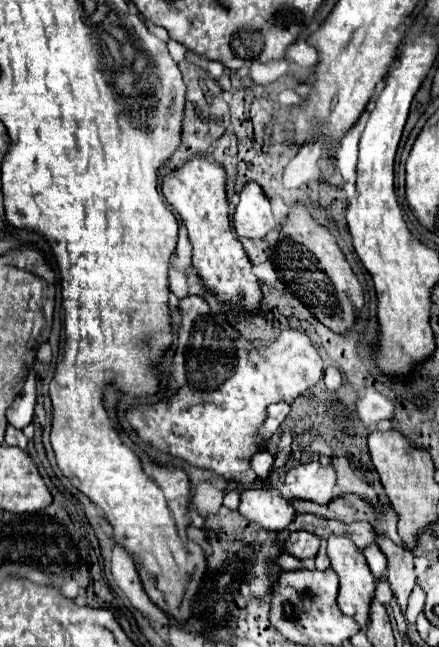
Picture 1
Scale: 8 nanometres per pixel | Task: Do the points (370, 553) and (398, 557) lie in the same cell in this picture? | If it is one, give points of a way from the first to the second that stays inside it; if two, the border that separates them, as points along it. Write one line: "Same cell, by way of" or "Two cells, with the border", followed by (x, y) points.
Two cells, with the border (378, 544), (381, 549), (381, 552), (385, 554), (388, 560), (386, 577)

